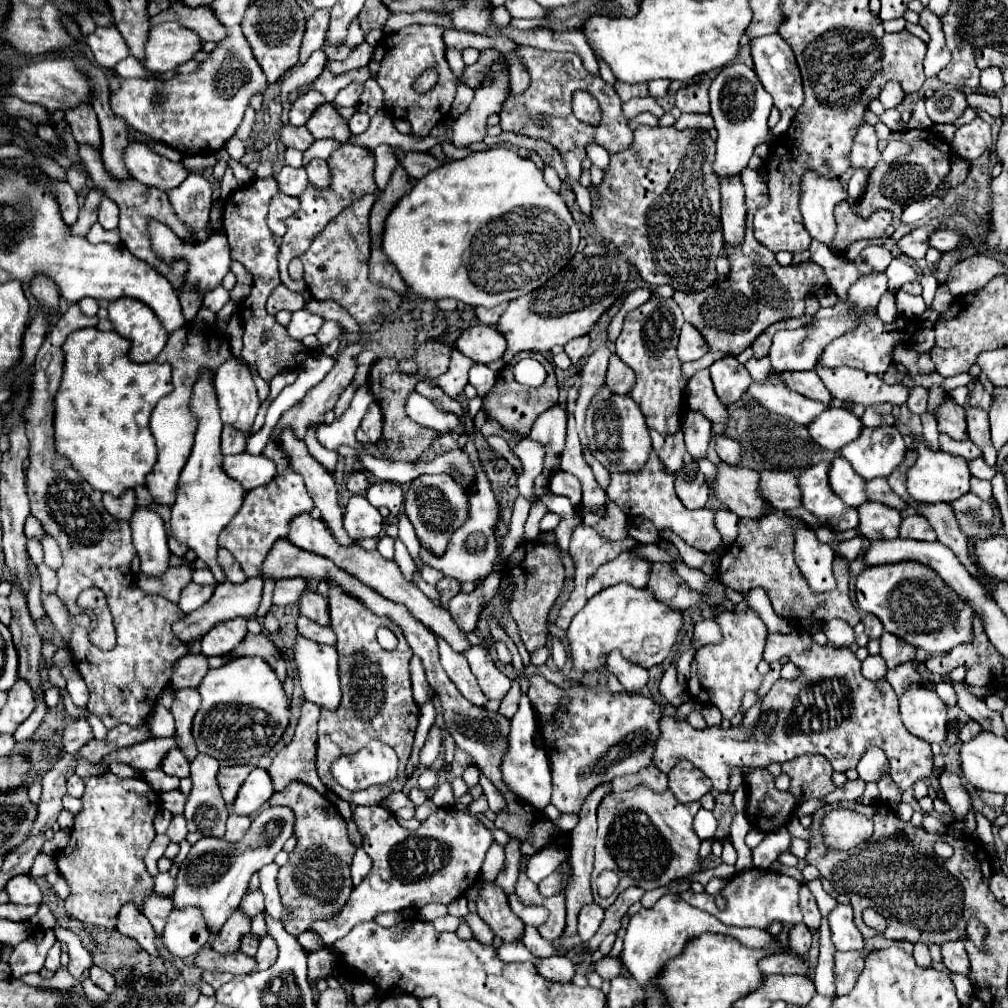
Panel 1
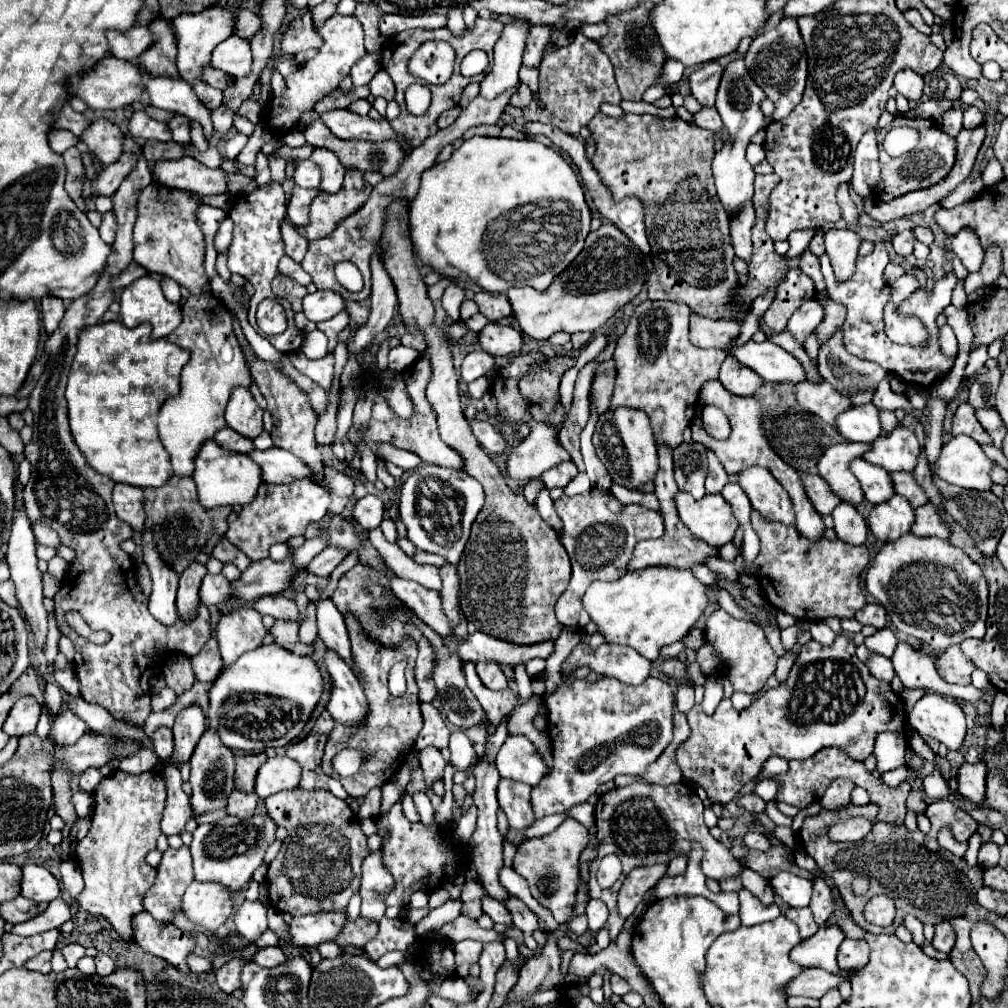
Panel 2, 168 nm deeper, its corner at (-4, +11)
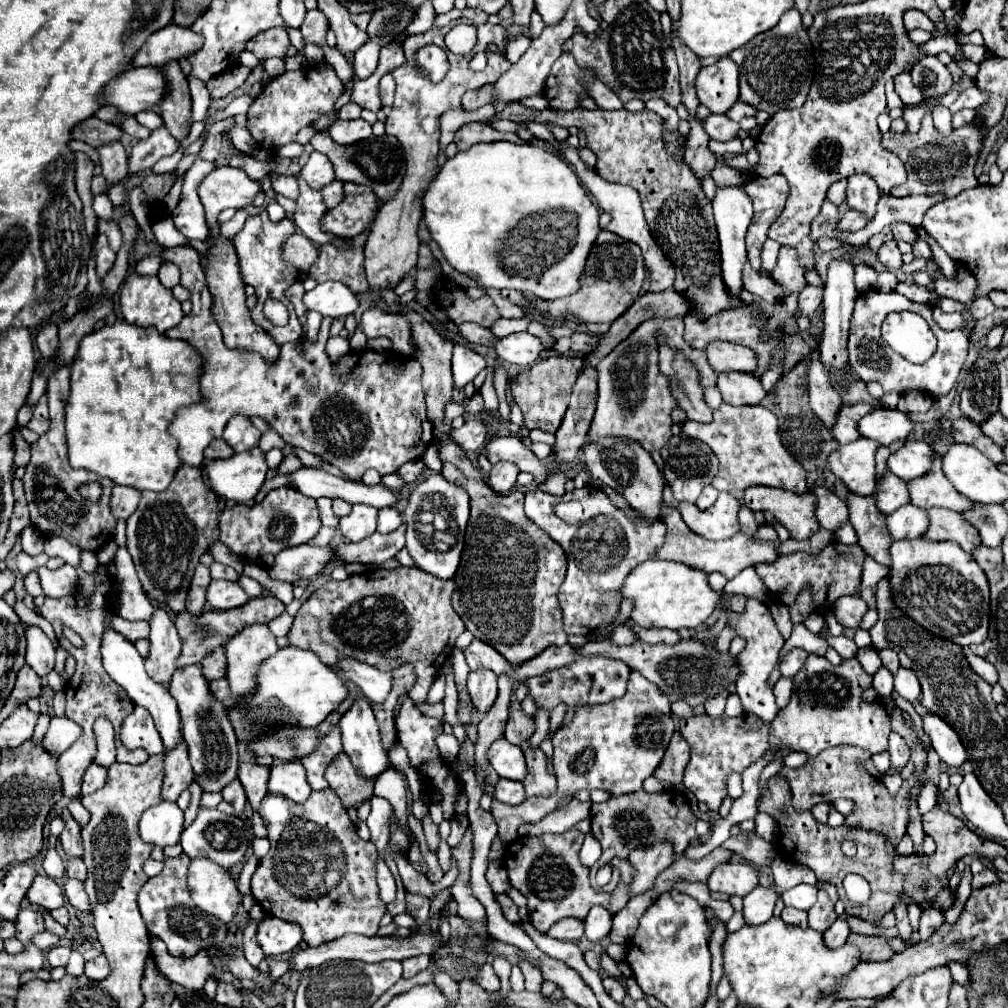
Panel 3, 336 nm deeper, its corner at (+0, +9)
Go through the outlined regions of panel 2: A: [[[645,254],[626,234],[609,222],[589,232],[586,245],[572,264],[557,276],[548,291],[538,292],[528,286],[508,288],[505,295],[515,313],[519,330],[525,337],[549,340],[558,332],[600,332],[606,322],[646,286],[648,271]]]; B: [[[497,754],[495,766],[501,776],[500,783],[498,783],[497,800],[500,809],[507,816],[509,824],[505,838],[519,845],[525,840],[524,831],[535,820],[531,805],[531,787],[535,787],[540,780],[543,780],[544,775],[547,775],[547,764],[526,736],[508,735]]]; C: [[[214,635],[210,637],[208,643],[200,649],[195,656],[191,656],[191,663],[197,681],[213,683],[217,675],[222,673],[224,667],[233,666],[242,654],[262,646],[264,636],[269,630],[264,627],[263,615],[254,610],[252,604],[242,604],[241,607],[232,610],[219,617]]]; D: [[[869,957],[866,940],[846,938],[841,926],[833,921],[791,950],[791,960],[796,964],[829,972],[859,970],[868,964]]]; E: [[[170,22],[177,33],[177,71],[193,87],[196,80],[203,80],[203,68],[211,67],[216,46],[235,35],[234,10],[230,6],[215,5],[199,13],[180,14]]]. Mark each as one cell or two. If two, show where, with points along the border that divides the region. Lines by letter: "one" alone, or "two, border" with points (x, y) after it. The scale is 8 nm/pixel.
A: one
B: two, border (501, 779), (509, 778), (528, 783), (531, 786)
C: two, border (214, 633), (222, 663), (225, 666)
D: two, border (845, 937), (838, 945), (836, 953), (836, 963), (839, 968)
E: one

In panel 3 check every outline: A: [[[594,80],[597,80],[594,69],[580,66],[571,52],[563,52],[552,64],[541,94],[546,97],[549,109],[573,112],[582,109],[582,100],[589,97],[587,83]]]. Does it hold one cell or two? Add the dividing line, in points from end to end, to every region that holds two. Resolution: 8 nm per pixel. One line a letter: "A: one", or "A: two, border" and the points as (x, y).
A: one

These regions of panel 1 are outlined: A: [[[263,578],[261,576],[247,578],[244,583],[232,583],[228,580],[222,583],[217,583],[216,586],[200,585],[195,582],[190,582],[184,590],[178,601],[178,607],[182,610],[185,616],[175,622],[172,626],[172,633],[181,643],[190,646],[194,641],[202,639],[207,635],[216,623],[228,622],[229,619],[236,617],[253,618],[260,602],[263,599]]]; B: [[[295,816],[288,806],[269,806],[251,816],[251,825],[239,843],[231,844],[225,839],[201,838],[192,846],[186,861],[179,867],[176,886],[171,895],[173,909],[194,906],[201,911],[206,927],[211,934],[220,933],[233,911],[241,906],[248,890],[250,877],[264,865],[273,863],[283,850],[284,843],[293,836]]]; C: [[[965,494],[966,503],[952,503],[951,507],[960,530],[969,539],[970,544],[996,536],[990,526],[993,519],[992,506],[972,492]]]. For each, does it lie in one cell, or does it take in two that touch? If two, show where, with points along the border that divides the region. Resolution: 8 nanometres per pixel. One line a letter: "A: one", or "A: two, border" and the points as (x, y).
A: two, border (215, 586), (211, 595), (201, 606), (185, 614)
B: one
C: one

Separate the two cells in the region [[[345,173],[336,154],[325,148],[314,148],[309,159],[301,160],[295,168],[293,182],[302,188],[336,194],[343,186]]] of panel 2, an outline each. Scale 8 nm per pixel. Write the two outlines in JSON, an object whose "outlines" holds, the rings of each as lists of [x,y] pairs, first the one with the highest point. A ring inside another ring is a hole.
{"outlines":[[[[314,148],[309,156],[313,163],[318,164],[321,169],[321,184],[319,190],[328,194],[336,194],[343,186],[346,169],[337,159],[336,154],[325,150],[325,148]]],[[[303,159],[295,168],[293,182],[306,189],[319,189],[321,184],[321,169],[312,159]]]]}

